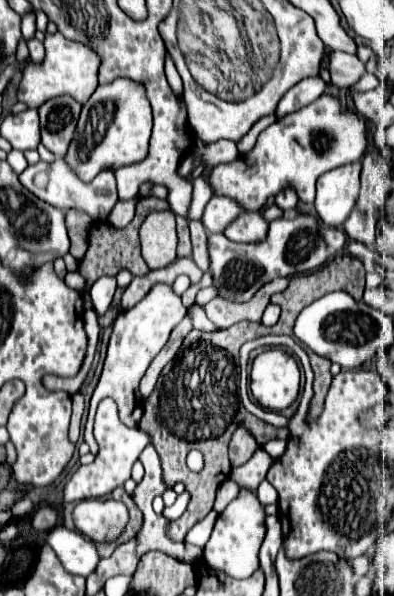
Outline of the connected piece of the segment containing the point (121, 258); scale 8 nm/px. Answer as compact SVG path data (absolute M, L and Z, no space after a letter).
M146 197L146 199L140 199L138 207L136 207L136 217L132 219L130 225L126 225L124 229L114 229L106 223L98 225L92 235L90 235L90 247L88 247L88 253L86 257L80 261L80 273L88 279L88 285L92 285L98 277L102 275L116 275L122 267L126 267L132 275L144 275L148 273L148 265L144 263L142 255L140 255L140 239L138 239L138 229L140 229L140 223L144 221L144 217L150 213L150 211L162 211L162 209L168 209L168 203L164 199L156 199L156 197Z

